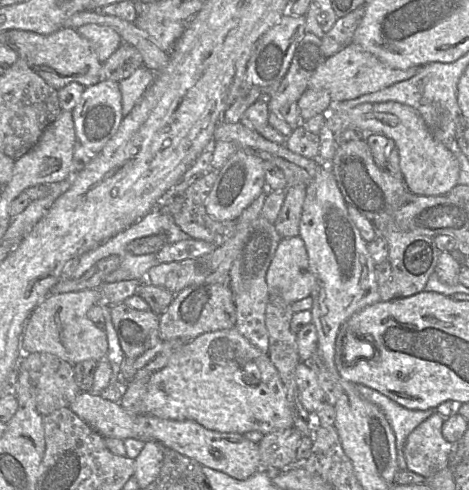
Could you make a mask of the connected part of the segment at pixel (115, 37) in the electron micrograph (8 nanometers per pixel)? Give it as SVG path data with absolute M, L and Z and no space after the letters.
M91 23L76 30L88 40L101 63L104 63L123 43L121 36L108 26Z

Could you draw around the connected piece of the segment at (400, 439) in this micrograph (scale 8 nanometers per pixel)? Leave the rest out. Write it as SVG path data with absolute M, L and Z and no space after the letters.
M356 385L357 391L384 413L396 437L397 463L400 470L407 470L404 446L408 435L424 420L436 412L435 409L410 410L380 392L364 385Z

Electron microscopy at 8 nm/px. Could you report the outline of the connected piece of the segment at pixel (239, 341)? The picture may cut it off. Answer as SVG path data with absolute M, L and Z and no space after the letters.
M235 327L204 333L187 342L180 350L171 356L167 365L150 375L147 395L145 398L145 414L170 420L193 420L205 428L219 432L234 432L245 434L248 431L259 431L263 435L294 427L294 420L287 402L287 390L279 376L269 354L252 345Z

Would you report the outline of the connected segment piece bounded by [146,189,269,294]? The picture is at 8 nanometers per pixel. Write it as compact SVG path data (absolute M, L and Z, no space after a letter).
M263 189L263 191L254 199L254 202L252 202L242 212L242 214L237 218L234 235L222 246L217 247L209 254L197 258L177 262L159 263L149 269L146 282L155 286L164 287L173 294L177 294L183 289L193 285L222 284L228 286L231 266L239 253L241 244L248 233L249 226L255 219L261 216L263 205L268 193L268 189Z

